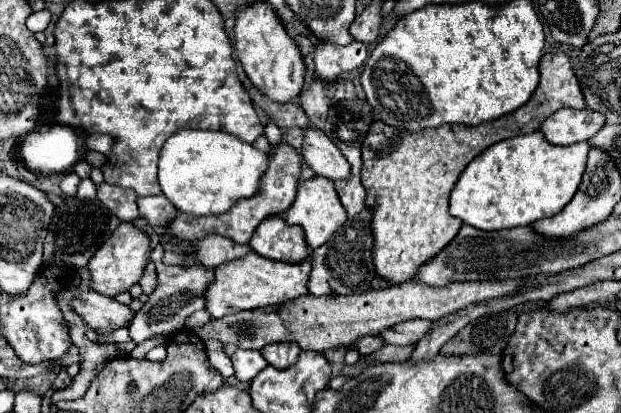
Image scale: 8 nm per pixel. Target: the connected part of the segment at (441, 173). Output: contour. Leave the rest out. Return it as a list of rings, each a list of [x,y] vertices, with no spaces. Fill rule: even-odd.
[[[545,54],[539,64],[539,86],[535,88],[529,102],[525,102],[521,108],[517,108],[511,114],[505,114],[493,122],[483,122],[477,126],[463,126],[463,124],[443,124],[439,128],[421,130],[421,132],[409,132],[409,130],[397,130],[389,124],[383,124],[381,120],[375,120],[369,126],[369,132],[363,140],[361,158],[363,158],[363,170],[361,170],[361,182],[367,190],[367,206],[375,210],[373,214],[373,236],[375,236],[375,270],[379,276],[389,280],[391,284],[401,284],[407,280],[413,280],[419,266],[427,260],[431,260],[443,246],[447,246],[455,234],[461,228],[461,220],[453,218],[449,214],[449,194],[461,176],[461,172],[467,168],[467,164],[479,156],[485,148],[489,148],[495,142],[515,138],[519,134],[529,134],[541,128],[543,120],[549,118],[553,112],[561,108],[583,108],[585,100],[579,88],[579,82],[571,70],[571,60],[567,54]]]

